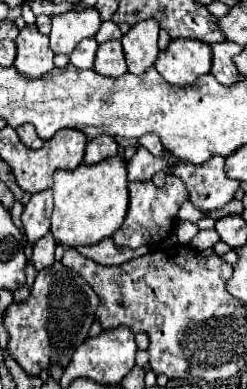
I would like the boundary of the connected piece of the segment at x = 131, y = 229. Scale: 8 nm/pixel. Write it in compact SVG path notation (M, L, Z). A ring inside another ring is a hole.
M167 176L167 182L163 188L155 188L153 182L131 182L127 190L129 190L129 210L123 226L117 230L117 234L113 234L115 244L127 246L127 248L151 246L161 242L165 236L169 236L171 230L175 228L179 206L185 200L189 200L187 190L177 176Z

